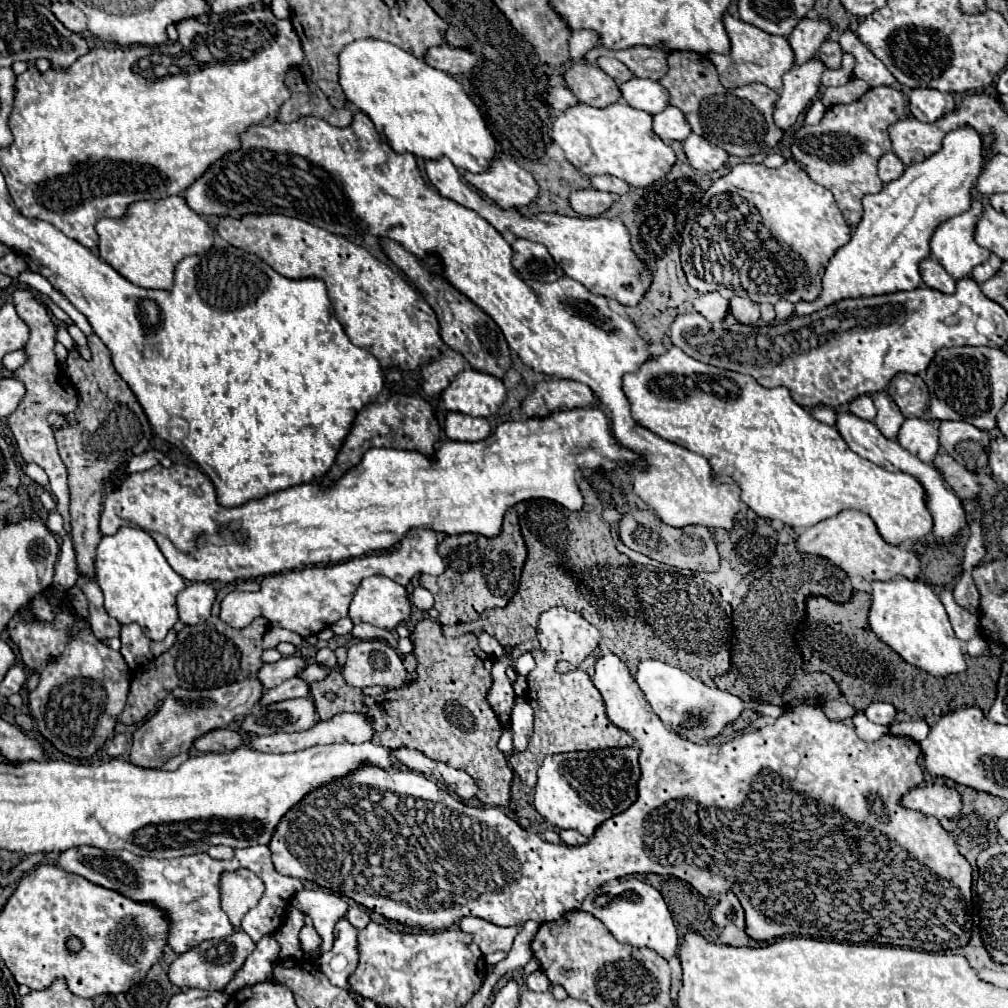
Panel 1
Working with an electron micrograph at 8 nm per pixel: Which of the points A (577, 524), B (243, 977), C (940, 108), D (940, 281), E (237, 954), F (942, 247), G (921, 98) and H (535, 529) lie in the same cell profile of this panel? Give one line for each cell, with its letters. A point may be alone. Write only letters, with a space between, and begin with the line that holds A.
A H
B
C G
D
E
F

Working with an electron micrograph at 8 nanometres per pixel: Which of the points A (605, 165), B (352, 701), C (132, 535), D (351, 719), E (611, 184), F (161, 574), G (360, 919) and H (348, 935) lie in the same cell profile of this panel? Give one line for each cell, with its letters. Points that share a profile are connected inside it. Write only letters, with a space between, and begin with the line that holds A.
A
B
C F
D
E
G
H

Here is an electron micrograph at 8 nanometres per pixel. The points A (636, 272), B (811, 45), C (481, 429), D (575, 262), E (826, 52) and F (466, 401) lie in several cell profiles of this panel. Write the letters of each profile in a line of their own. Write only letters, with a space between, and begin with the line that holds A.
A D
B
C
E
F

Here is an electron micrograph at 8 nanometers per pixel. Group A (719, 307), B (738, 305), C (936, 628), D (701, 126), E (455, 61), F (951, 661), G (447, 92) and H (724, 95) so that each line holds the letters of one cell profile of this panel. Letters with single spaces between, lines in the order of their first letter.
A
B
C F
D H
E
G

